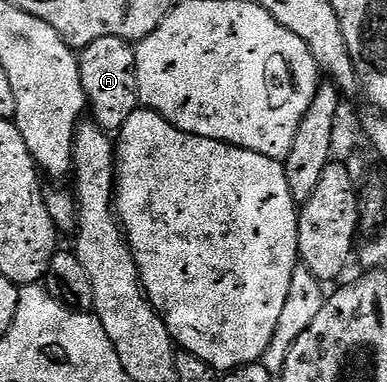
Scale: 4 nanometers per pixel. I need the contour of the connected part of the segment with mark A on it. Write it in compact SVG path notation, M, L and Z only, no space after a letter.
M101 36L101 40L82 47L78 60L81 88L87 97L90 117L104 130L118 132L125 120L140 109L135 46L117 36Z

